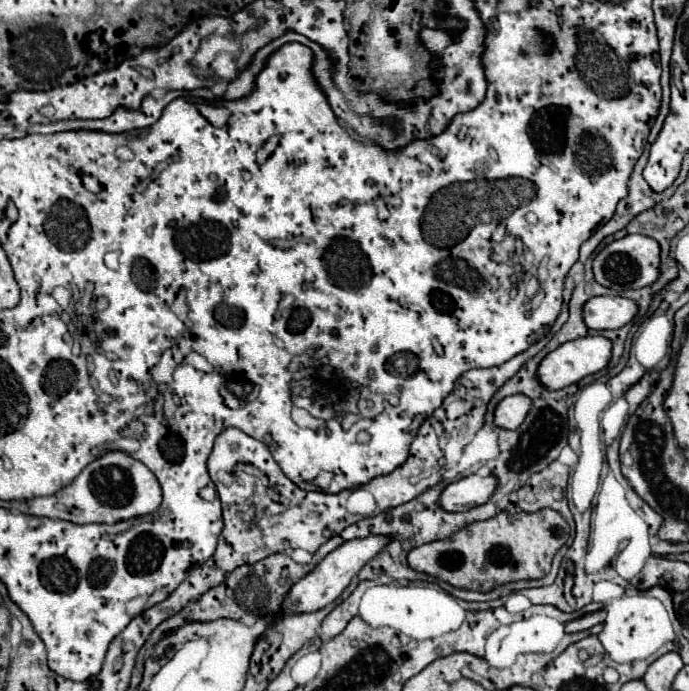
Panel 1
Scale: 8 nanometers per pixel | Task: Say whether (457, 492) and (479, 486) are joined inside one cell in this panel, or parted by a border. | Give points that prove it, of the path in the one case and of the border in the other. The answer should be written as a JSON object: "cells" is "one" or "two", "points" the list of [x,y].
{"cells":"one","points":[[468,492]]}

